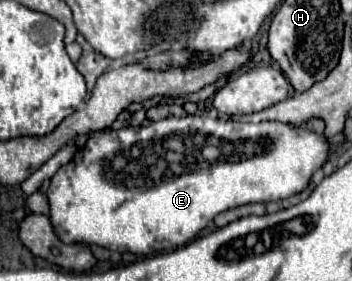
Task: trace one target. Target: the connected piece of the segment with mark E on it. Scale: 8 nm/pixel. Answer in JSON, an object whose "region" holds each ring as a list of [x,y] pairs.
{"region":[[[187,115],[187,117],[167,117],[167,119],[161,119],[157,123],[143,125],[139,129],[125,127],[119,131],[111,129],[111,133],[95,131],[95,133],[91,133],[87,145],[81,149],[81,165],[79,165],[79,157],[73,157],[51,179],[51,187],[47,191],[47,197],[49,197],[49,205],[51,205],[53,229],[63,243],[89,243],[89,245],[93,243],[93,245],[101,245],[101,247],[107,247],[107,249],[119,251],[119,253],[131,251],[135,255],[153,255],[153,251],[161,253],[161,251],[177,249],[177,247],[183,247],[187,241],[191,241],[199,231],[203,231],[207,227],[207,223],[213,221],[215,215],[219,215],[227,209],[247,205],[247,203],[281,201],[281,199],[287,199],[295,193],[301,193],[311,183],[313,173],[325,165],[325,161],[329,159],[329,153],[331,153],[331,145],[329,145],[325,135],[313,133],[305,127],[279,123],[279,121],[241,123],[241,121],[219,121],[219,119],[211,119],[209,115]]]}

